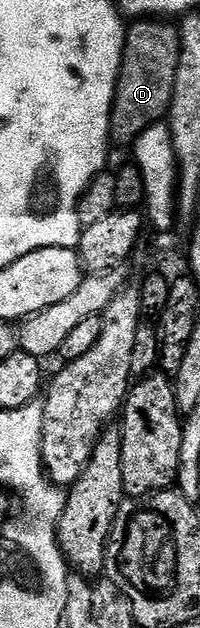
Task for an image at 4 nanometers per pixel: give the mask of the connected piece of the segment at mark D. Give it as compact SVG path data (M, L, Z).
M143 18L128 27L113 100L112 122L109 124L110 141L116 147L134 145L145 129L166 117L173 103L174 82L180 60L181 33L174 23L159 18Z

